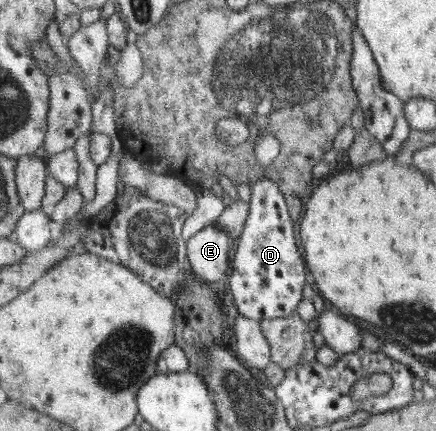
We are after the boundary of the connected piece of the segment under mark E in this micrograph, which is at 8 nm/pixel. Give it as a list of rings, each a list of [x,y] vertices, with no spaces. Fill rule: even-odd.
[[[209,225],[188,240],[192,272],[203,281],[221,281],[231,270],[233,240],[217,225]]]

